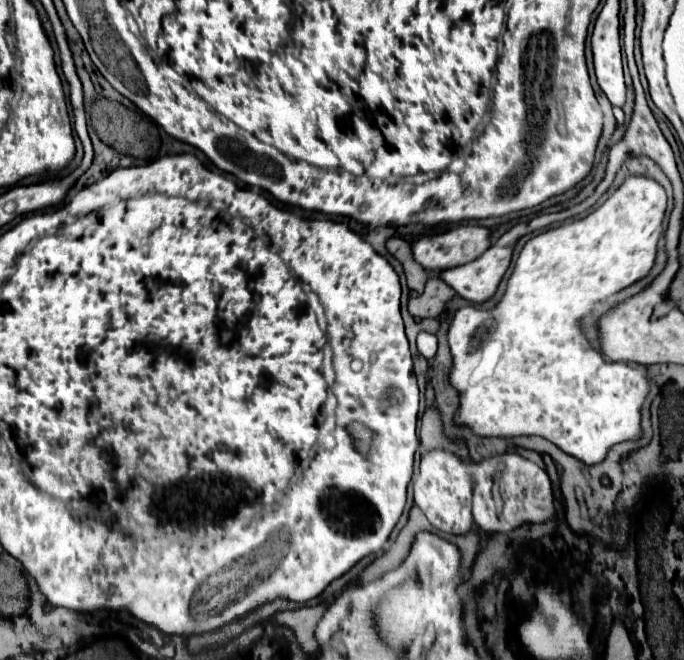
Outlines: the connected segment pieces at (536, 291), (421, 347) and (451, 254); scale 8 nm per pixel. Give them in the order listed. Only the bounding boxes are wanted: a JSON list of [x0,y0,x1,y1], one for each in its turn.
[[448,176,668,466],[416,331,438,360],[412,226,490,272]]

